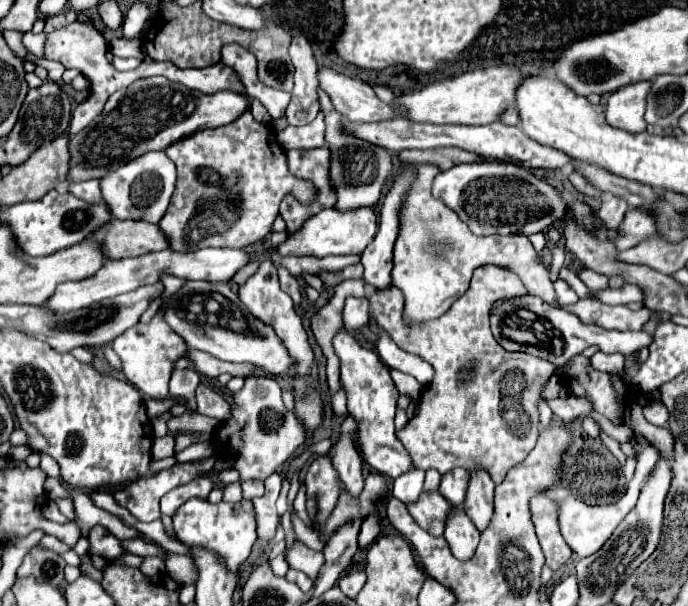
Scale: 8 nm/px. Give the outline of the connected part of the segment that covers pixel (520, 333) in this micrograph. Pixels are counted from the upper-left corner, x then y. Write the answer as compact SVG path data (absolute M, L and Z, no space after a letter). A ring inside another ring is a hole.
M524 296L516 300L498 302L492 308L492 334L504 350L528 352L532 356L552 362L554 366L566 364L572 356L580 354L588 346L598 346L604 354L620 352L624 356L630 356L640 352L642 348L648 348L654 338L652 334L644 330L616 332L616 330L604 330L596 324L584 324L576 314L568 312L566 308L562 310L560 306L546 304L536 296Z

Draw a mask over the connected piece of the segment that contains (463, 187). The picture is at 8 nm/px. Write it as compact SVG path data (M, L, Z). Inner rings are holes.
M480 160L458 164L434 178L434 198L440 198L464 220L476 236L490 234L524 234L546 232L558 220L564 220L566 208L560 194L534 172L498 160Z

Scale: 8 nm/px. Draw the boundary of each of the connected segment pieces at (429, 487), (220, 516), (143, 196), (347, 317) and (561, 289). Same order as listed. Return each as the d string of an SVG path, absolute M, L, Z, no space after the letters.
M428 470L426 472L426 482L424 482L424 492L436 492L440 486L440 472L438 470Z
M190 498L184 502L176 514L172 516L174 522L174 532L182 542L188 542L192 546L204 546L210 550L216 550L224 560L230 570L236 570L252 550L252 544L256 542L256 512L252 500L244 502L218 502L212 504L206 498Z
M152 152L144 154L126 166L120 166L118 170L110 172L102 178L102 196L112 208L114 218L118 220L144 220L150 224L158 224L164 216L170 196L174 192L176 184L176 166L164 152Z
M348 296L344 306L344 324L346 330L356 332L356 328L368 324L368 298Z
M558 280L558 282L554 282L554 288L556 288L556 302L560 306L568 306L568 304L576 304L578 302L576 292L566 282Z

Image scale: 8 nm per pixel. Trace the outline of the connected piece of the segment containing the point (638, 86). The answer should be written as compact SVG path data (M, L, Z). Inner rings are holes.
M636 82L632 86L624 86L610 94L606 108L606 122L610 126L628 130L628 132L644 132L644 106L650 90L650 82Z

